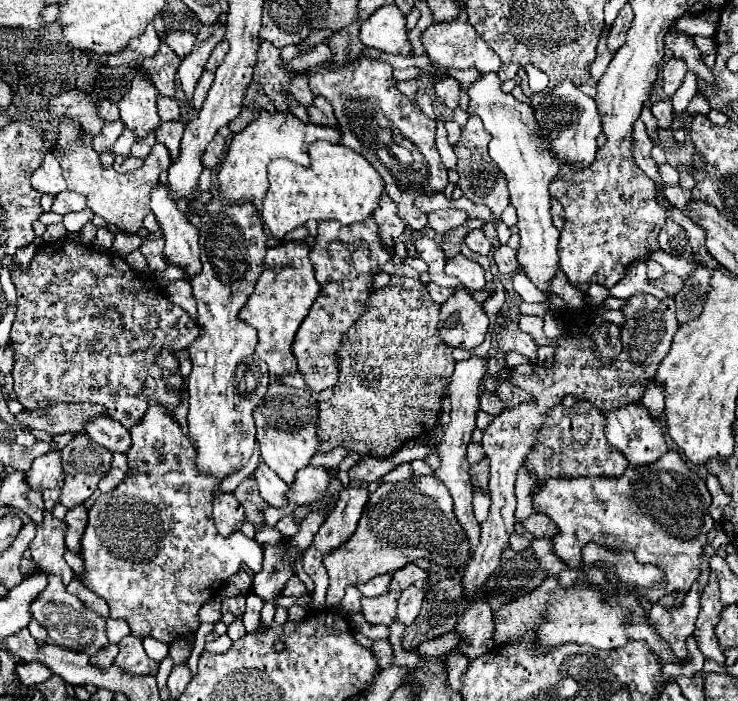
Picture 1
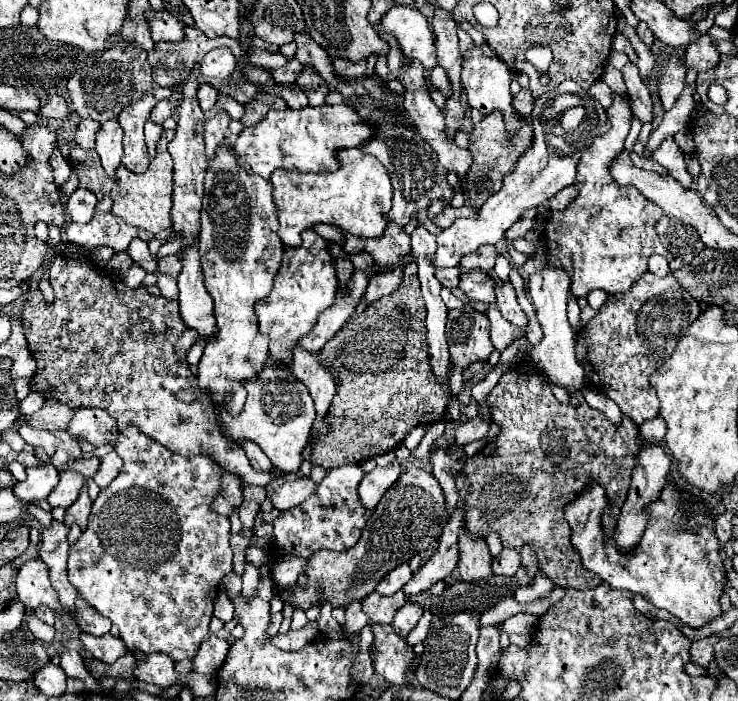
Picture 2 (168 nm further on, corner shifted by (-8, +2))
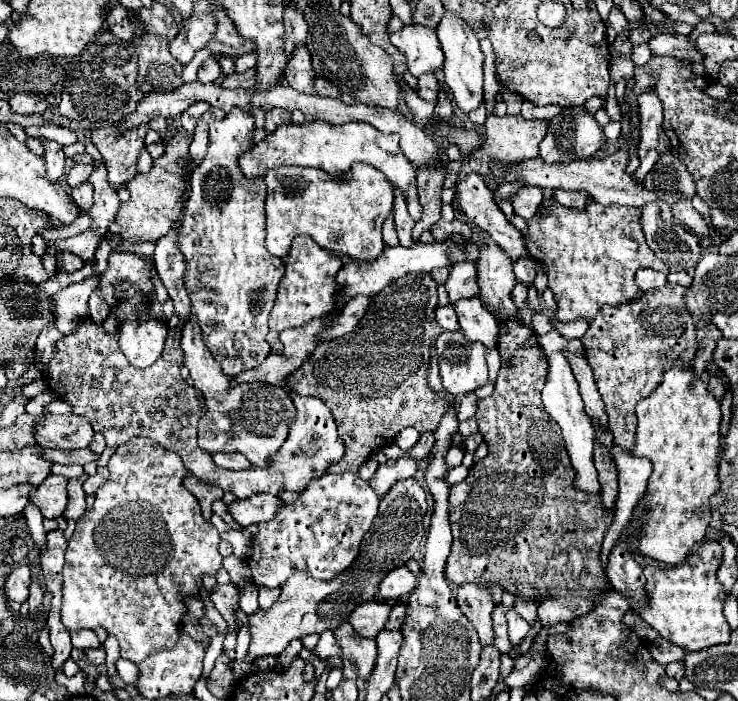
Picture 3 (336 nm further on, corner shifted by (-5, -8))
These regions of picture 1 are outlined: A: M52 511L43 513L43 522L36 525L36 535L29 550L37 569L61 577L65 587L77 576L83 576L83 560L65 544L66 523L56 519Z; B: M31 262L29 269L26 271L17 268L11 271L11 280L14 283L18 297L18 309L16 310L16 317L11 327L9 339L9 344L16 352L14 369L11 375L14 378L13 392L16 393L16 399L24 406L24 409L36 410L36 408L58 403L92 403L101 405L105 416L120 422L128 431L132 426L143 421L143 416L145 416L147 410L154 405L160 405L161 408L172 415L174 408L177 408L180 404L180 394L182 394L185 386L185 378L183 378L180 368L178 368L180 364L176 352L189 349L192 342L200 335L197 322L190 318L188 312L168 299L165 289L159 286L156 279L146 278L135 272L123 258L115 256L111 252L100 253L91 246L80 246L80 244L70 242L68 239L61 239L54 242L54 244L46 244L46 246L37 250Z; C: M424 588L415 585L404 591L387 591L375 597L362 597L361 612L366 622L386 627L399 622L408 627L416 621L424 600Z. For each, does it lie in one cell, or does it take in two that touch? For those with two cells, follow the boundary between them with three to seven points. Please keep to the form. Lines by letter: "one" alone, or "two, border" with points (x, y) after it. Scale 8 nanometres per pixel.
A: two, border (66, 546), (63, 556), (76, 575)
B: one
C: two, border (401, 591), (396, 602), (395, 620)

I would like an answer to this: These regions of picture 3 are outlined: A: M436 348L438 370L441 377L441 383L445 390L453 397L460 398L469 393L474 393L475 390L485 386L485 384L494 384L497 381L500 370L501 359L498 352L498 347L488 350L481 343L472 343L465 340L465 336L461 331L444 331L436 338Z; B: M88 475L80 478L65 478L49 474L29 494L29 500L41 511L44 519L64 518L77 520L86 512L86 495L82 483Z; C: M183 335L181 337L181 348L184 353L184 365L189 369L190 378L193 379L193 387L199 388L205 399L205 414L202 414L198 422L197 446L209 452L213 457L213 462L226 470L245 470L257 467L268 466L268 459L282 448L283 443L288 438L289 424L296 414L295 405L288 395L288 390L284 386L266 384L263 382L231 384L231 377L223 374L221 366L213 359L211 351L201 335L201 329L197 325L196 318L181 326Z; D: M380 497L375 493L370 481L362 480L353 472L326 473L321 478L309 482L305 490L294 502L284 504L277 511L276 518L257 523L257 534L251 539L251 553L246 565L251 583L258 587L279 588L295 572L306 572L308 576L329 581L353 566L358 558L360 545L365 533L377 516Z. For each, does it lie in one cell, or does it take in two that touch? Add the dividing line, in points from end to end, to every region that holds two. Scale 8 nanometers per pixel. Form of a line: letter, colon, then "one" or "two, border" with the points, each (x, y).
A: two, border (488, 350), (485, 353), (488, 382)
B: two, border (67, 479), (65, 486), (67, 501), (62, 515)
C: two, border (211, 454), (216, 451), (236, 451), (251, 465)
D: one

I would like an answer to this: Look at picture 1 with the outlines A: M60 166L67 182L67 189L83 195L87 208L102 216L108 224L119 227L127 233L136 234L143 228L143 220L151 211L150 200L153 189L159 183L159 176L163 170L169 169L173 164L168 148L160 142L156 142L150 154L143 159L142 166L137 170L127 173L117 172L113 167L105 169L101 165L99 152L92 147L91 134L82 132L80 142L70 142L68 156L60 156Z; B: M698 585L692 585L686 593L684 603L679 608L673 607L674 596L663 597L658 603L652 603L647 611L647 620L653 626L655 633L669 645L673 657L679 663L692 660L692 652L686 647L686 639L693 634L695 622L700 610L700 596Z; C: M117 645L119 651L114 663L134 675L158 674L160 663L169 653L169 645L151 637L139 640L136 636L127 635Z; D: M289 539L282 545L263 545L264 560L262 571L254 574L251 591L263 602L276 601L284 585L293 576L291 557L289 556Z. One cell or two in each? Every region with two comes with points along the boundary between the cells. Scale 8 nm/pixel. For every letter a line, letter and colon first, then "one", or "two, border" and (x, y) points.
A: one
B: one
C: two, border (143, 640), (142, 644), (145, 653), (159, 664)
D: one

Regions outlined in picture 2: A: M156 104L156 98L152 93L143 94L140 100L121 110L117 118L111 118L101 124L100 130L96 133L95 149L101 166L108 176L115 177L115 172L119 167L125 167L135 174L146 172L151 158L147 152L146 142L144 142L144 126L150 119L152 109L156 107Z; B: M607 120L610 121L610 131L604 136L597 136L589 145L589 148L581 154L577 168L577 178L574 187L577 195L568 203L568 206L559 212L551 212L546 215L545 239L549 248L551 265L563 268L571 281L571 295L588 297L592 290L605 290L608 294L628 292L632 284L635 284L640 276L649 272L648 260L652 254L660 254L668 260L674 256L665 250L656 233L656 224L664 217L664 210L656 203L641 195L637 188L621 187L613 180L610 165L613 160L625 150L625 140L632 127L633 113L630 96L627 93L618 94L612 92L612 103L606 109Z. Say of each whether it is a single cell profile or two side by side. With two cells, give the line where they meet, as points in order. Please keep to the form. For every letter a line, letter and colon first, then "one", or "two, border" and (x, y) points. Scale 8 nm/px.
A: two, border (117, 118), (116, 121), (122, 132), (123, 155), (120, 161), (121, 166)
B: one

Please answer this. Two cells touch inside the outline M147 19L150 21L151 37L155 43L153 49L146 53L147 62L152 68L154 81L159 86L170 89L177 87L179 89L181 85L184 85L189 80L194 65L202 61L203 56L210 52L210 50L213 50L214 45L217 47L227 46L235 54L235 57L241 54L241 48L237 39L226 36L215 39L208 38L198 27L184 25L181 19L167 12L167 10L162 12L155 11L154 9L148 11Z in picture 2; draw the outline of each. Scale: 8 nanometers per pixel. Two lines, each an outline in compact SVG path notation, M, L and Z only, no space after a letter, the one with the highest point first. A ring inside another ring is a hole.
M167 10L148 11L147 19L150 21L151 37L154 43L178 42L185 39L184 22Z
M185 25L184 27L185 39L178 42L157 42L150 52L146 53L147 62L152 68L152 76L154 81L162 87L168 87L173 89L177 87L178 89L181 85L189 80L191 70L193 70L194 65L202 61L204 55L210 50L213 50L214 45L217 47L227 46L235 54L235 57L240 56L241 48L237 39L232 39L230 37L222 36L215 39L208 38L205 36L204 32L198 27Z

